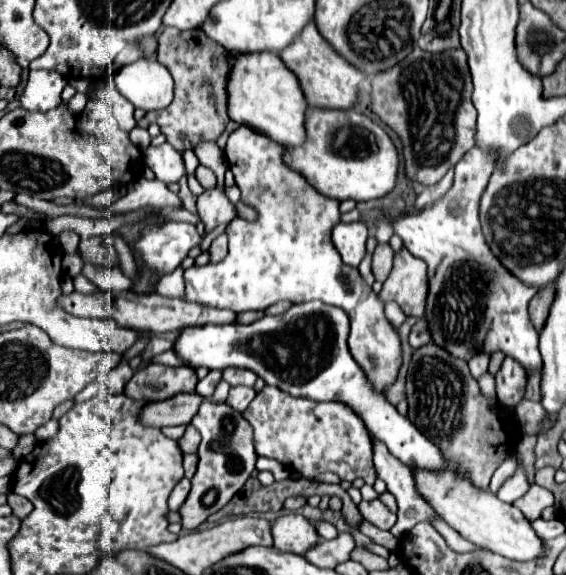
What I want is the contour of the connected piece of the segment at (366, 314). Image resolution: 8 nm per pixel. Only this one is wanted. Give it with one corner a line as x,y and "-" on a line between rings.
239,126
235,132
231,132
225,156
229,162
229,168
235,176
235,184
241,190
241,202
257,210
257,220
233,220
227,226
227,238
229,238
229,252
219,264
207,264
207,266
191,266
185,270
185,294
183,300
211,306
211,308
227,308
233,312
247,312
247,310
265,310
271,304
277,304
281,300
289,300
293,304
309,302
309,300
321,300
331,306
339,306
347,312
351,320
351,334
349,334
349,350
355,362
365,370
369,380
377,390
385,390
397,376
397,370
401,366
401,344
399,334
395,328
385,320
383,316
383,302
375,296
375,292
365,284
357,268
349,268
343,264
337,248
331,242
331,230
339,222
339,202
333,198
327,198
319,194
303,174
293,170
285,160
285,146
273,142
269,136
263,136
261,132

